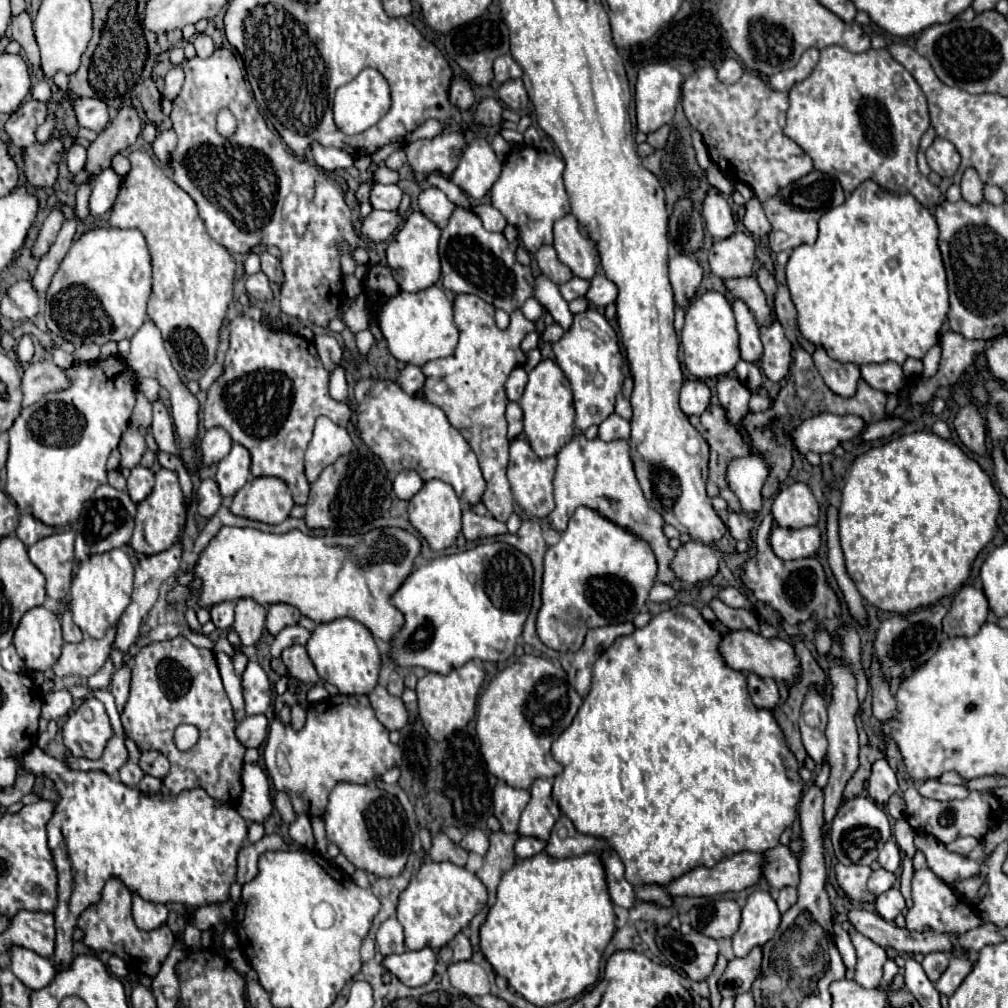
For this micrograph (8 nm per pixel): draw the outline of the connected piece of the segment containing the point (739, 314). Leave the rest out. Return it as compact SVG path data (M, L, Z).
M735 300L731 304L731 308L735 312L741 358L747 360L747 362L755 362L755 360L761 358L761 352L763 352L763 346L761 346L761 340L759 340L759 326L755 322L755 316L743 300Z

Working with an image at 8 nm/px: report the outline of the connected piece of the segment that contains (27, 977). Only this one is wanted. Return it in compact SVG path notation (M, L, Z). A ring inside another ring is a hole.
M25 948L11 950L11 970L31 990L45 988L57 972L51 960Z

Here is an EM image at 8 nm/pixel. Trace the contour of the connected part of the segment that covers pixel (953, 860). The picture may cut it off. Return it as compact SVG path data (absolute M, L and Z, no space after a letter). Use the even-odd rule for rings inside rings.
M917 834L915 846L921 850L927 858L927 866L943 880L953 882L961 878L969 878L979 872L983 862L983 846L979 844L969 856L961 856L955 852L947 852L947 846L939 842L935 836Z

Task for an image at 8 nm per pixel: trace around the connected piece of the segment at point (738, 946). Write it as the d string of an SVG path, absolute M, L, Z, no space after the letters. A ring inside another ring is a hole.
M757 890L743 906L739 930L733 934L735 956L747 956L755 946L765 946L779 928L781 914L769 892Z

